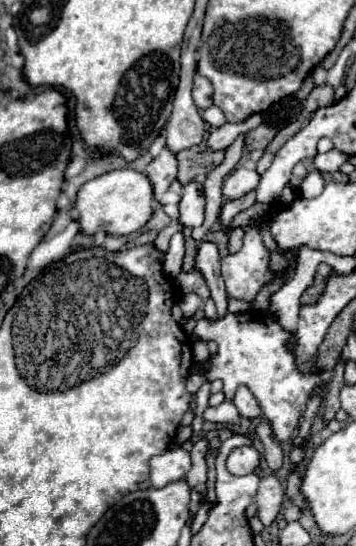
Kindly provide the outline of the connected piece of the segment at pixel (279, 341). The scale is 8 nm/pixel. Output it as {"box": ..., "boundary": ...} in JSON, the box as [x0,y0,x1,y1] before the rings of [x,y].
{"box":[192,311,322,443],"boundary":[[[248,311],[248,313],[226,313],[222,319],[216,319],[214,323],[198,321],[192,329],[192,335],[200,339],[212,339],[216,341],[218,349],[214,355],[208,357],[208,369],[202,371],[206,381],[220,379],[224,383],[222,393],[226,401],[234,399],[234,393],[240,385],[246,385],[252,395],[258,399],[264,417],[270,421],[274,439],[278,443],[290,441],[294,431],[298,429],[298,419],[306,409],[306,403],[314,391],[316,385],[322,383],[318,373],[302,375],[296,369],[294,353],[286,349],[288,333],[274,321],[270,313],[262,311]]]}

